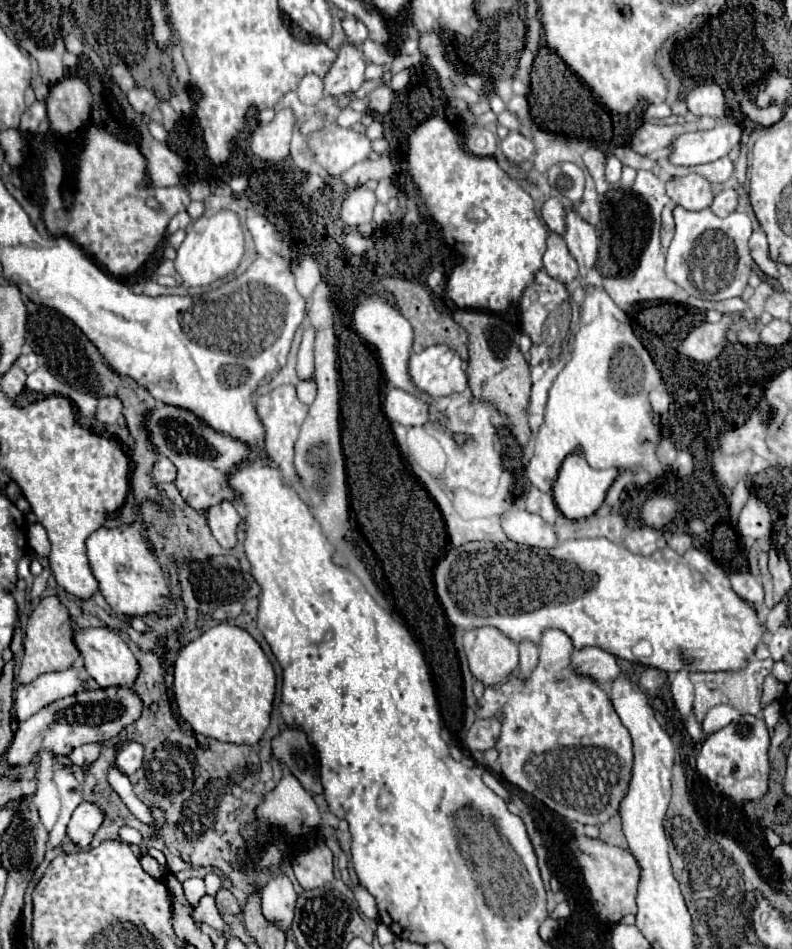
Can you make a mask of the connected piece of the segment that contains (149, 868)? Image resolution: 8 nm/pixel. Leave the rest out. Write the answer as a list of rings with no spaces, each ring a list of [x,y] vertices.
[[[149,854],[142,856],[142,858],[140,858],[140,863],[146,873],[150,874],[150,876],[157,880],[161,879],[162,872],[159,864]]]

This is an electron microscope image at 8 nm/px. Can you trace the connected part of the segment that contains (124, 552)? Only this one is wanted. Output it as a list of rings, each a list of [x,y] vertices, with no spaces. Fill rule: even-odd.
[[[138,518],[132,524],[124,524],[124,526],[116,526],[116,528],[102,526],[86,540],[90,568],[100,584],[100,592],[118,616],[146,616],[146,614],[170,616],[176,612],[176,606],[172,604],[172,598],[170,598],[170,580],[156,560],[156,552],[154,552],[152,542],[146,536],[142,536],[144,528],[148,528],[148,524]]]

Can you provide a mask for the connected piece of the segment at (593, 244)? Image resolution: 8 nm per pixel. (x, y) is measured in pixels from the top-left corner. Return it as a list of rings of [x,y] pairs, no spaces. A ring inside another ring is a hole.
[[[566,206],[566,234],[564,240],[568,244],[570,254],[576,258],[580,276],[586,276],[588,270],[594,268],[596,264],[596,254],[598,254],[598,234],[596,230],[584,222],[572,206]]]

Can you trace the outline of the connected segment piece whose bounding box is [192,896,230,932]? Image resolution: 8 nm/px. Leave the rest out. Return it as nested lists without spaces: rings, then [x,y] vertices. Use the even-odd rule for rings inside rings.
[[[212,896],[200,898],[200,902],[198,902],[196,908],[192,910],[192,920],[194,920],[194,922],[207,923],[222,932],[230,929],[229,925],[220,918],[220,912],[218,912],[216,902],[214,902]]]

